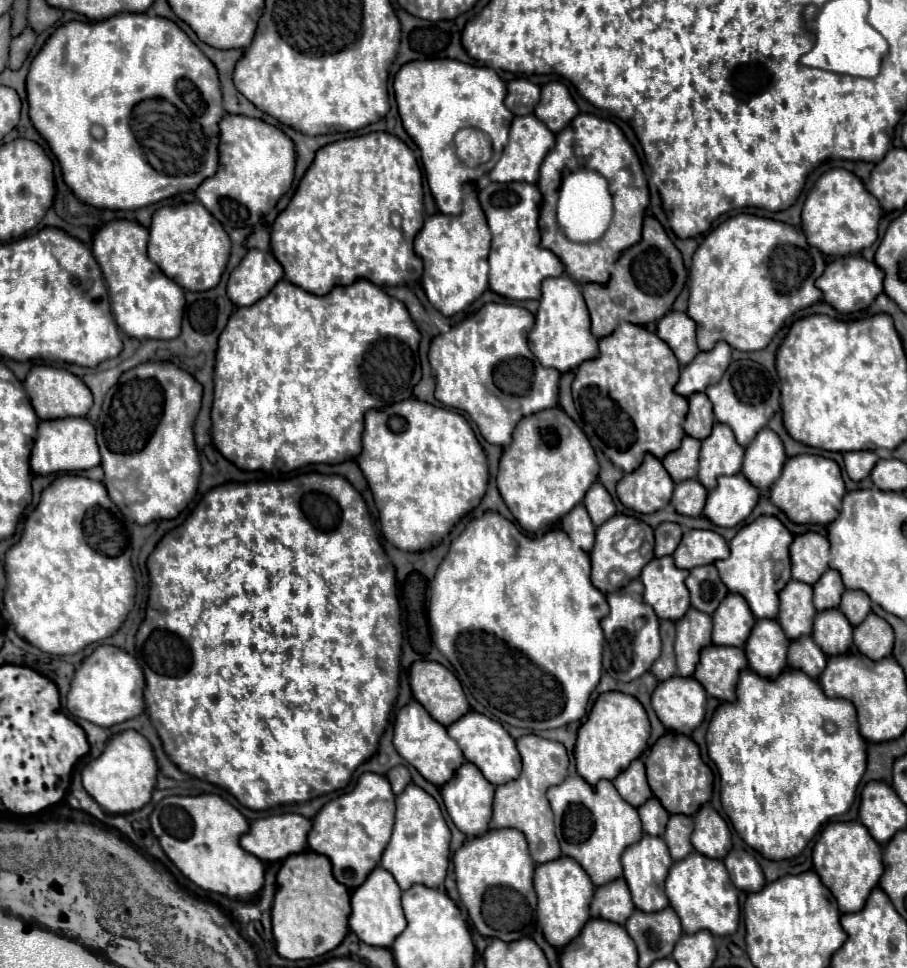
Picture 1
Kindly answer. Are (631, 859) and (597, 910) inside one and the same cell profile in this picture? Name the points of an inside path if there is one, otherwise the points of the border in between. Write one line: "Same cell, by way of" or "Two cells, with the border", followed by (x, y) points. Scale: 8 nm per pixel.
Two cells, with the border (623, 876), (623, 878), (626, 880), (626, 883), (628, 884), (628, 887), (630, 888), (630, 893), (632, 896), (632, 901), (635, 905), (635, 909)

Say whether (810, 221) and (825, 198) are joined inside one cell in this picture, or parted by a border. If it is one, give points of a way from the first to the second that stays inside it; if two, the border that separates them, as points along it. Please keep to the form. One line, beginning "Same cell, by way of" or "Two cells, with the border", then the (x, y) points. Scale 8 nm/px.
Same cell, by way of (815, 202)

